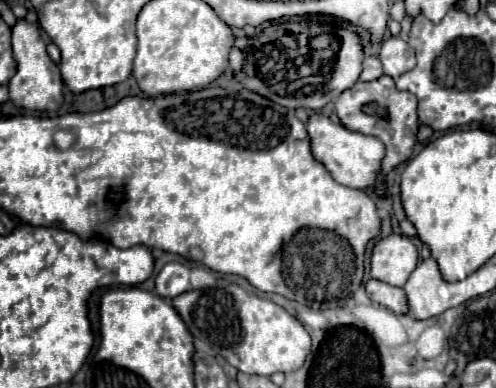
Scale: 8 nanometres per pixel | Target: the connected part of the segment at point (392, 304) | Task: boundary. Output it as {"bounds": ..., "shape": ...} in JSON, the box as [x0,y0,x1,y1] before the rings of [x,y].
{"bounds":[366,279,408,315],"shape":[[[370,279],[366,283],[366,293],[368,293],[368,297],[374,303],[378,303],[378,305],[390,309],[390,311],[394,311],[396,315],[406,315],[408,313],[408,301],[406,301],[404,289],[398,289],[398,287],[386,285],[382,281]]]}

